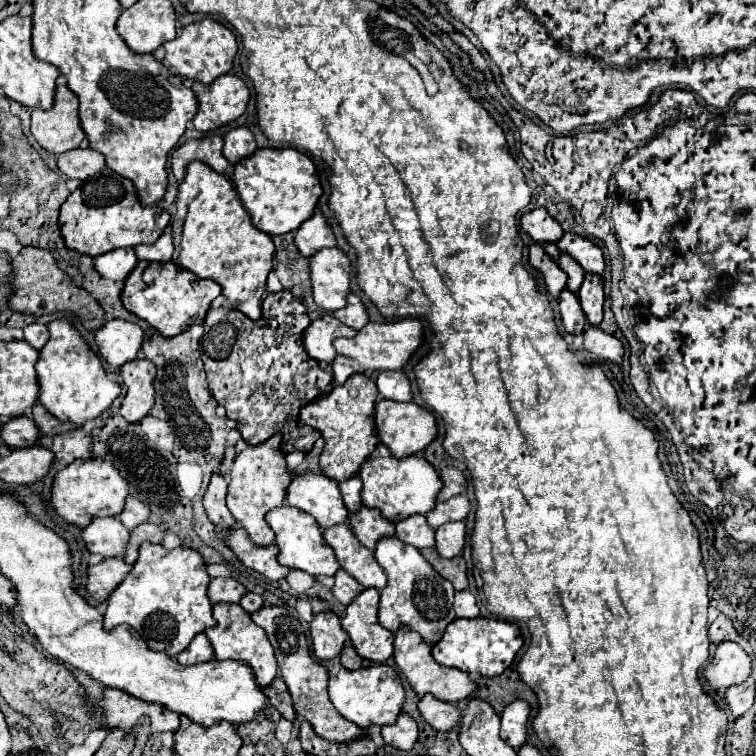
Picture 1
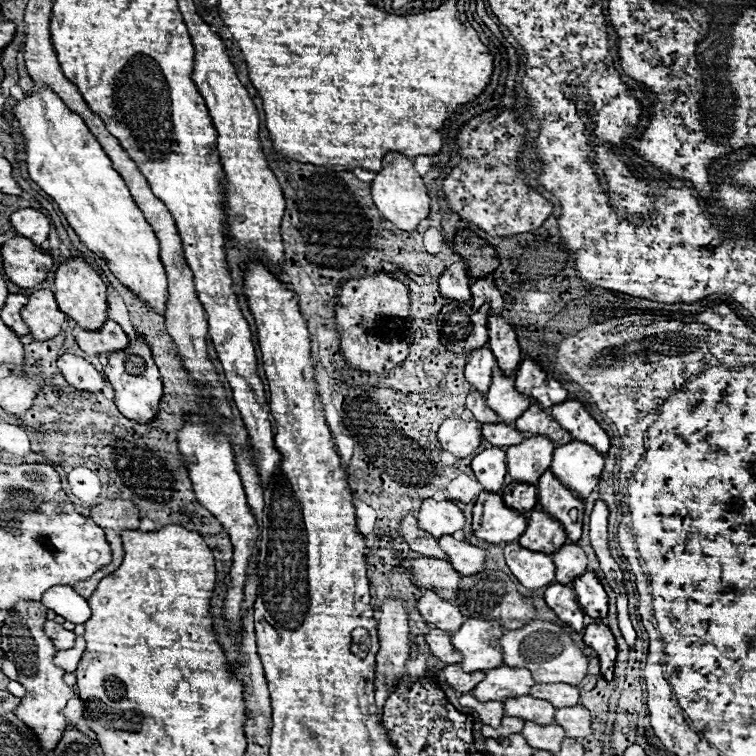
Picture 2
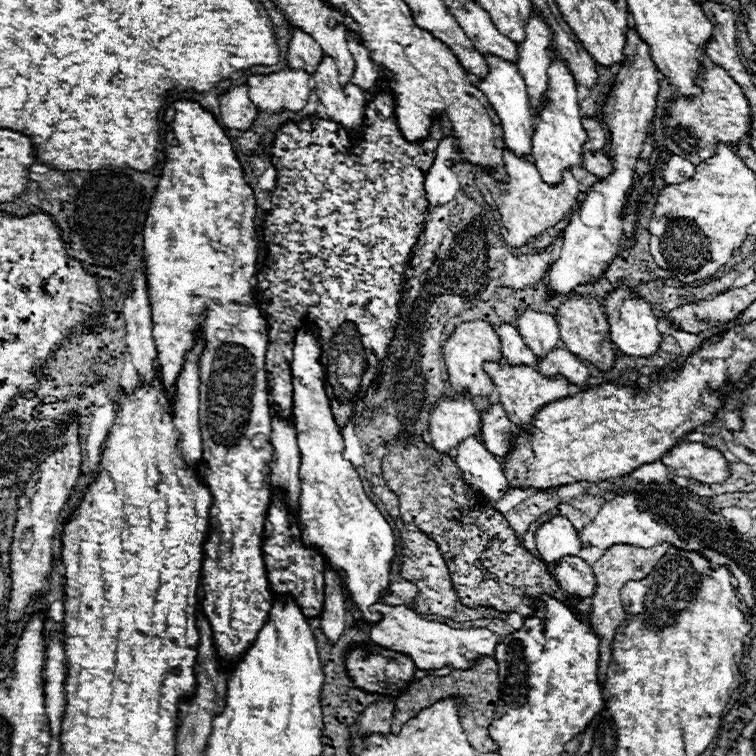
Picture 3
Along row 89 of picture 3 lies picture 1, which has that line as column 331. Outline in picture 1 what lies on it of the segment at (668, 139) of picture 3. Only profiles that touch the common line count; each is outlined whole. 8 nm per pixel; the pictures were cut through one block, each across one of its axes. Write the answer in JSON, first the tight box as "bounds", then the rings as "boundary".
{"bounds":[252,606,366,742],"boundary":[[[262,606],[260,610],[252,612],[252,620],[260,628],[264,628],[264,632],[268,634],[268,638],[272,642],[274,656],[276,656],[280,674],[282,674],[282,678],[284,678],[284,682],[290,690],[296,714],[300,718],[308,720],[312,724],[312,728],[316,730],[316,734],[326,738],[326,740],[350,742],[350,740],[356,740],[358,736],[364,736],[366,730],[352,724],[344,716],[340,716],[340,712],[330,702],[330,696],[328,696],[328,670],[318,660],[314,660],[310,656],[306,634],[300,626],[300,620],[288,608],[282,608],[282,606]]]}

